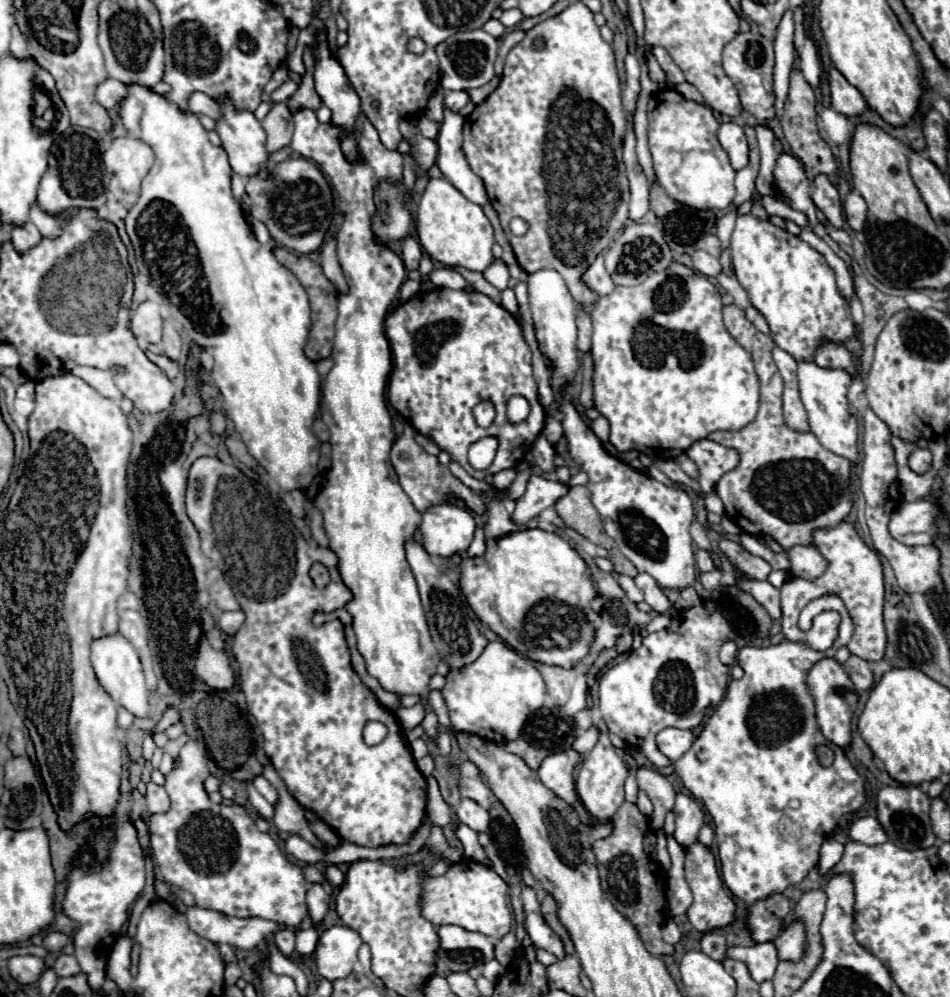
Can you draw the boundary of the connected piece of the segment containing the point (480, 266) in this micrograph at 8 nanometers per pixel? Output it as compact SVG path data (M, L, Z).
M429 179L417 207L417 235L421 247L443 265L461 265L471 271L485 271L493 263L493 227L483 209L463 197L447 179Z

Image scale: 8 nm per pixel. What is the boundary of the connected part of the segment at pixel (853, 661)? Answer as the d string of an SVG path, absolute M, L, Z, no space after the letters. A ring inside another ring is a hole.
M851 655L851 657L847 659L847 663L843 665L843 669L847 671L847 675L849 675L849 679L853 681L853 685L855 685L857 691L871 689L871 685L873 685L873 673L871 673L867 661L863 661L863 659L857 657L857 655Z

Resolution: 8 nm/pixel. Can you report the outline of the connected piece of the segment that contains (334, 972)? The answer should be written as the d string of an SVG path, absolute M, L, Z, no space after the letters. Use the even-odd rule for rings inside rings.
M335 925L327 929L319 937L315 949L319 975L329 981L347 977L353 971L353 965L357 963L357 951L361 945L363 939L359 937L359 933L345 925Z

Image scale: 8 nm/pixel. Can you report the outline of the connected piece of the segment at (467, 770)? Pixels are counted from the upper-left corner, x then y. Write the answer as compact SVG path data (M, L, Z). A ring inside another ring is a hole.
M471 761L459 763L459 793L461 797L469 797L477 801L481 807L489 809L491 791L485 785L483 777L479 777L479 769Z

